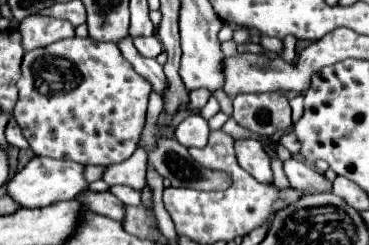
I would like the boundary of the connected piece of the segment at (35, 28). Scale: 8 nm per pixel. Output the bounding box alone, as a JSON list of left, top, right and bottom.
[19,16,75,52]

